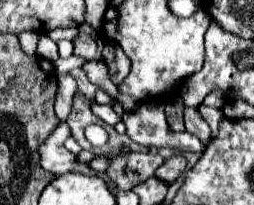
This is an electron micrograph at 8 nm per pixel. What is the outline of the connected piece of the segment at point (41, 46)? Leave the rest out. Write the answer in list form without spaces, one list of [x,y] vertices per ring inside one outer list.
[[[40,35],[40,41],[38,41],[38,51],[36,51],[40,57],[48,59],[48,61],[56,61],[58,59],[58,49],[56,45],[52,45],[52,39],[46,37],[46,35]]]

